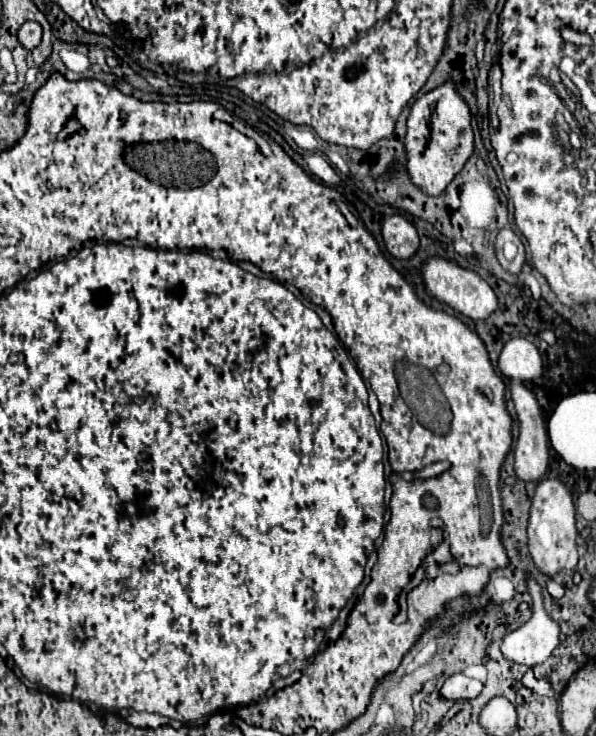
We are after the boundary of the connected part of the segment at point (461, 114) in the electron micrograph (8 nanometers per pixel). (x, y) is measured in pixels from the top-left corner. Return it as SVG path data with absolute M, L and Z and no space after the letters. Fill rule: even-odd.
M452 82L438 86L436 90L420 96L412 104L404 146L408 154L408 172L412 182L430 196L442 194L474 150L470 110L466 102L456 94Z

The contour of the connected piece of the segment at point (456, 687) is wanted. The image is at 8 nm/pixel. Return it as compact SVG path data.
M454 674L446 684L442 686L442 696L448 700L458 700L458 698L476 698L482 690L482 684L478 680L472 680L464 674Z

